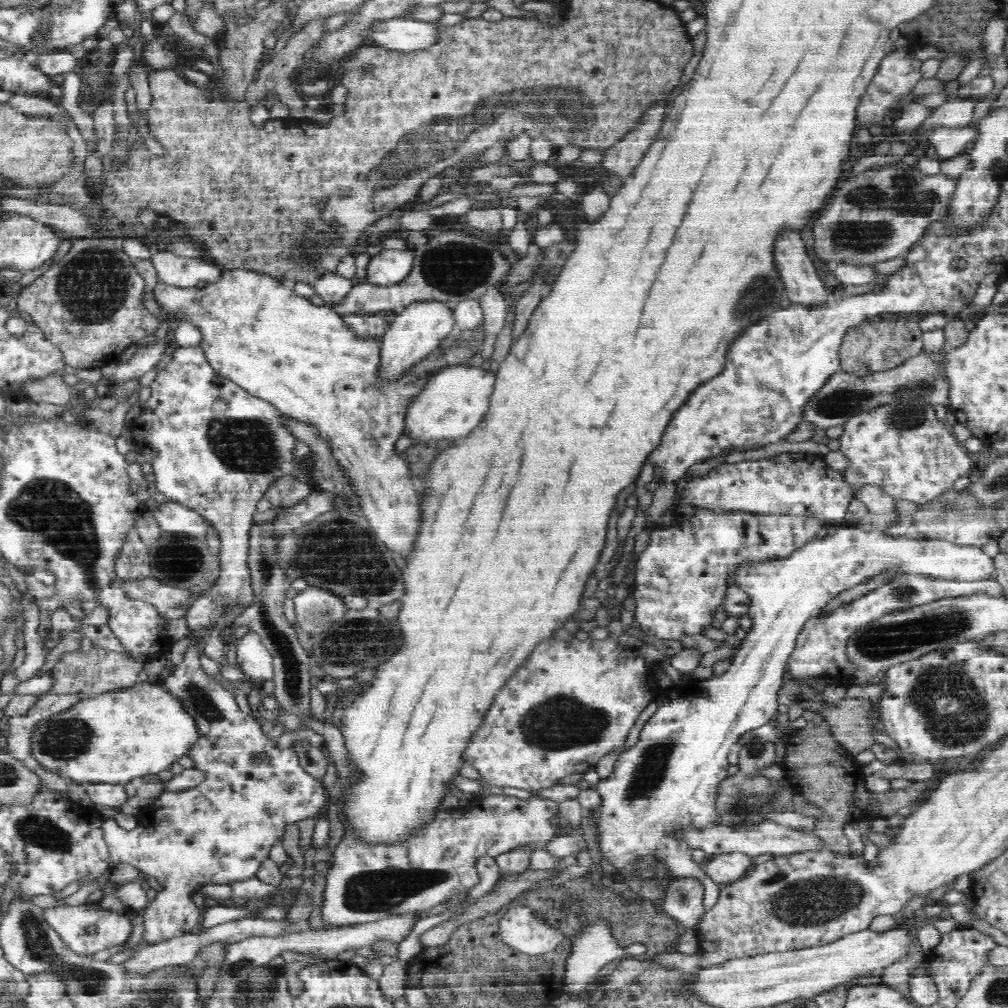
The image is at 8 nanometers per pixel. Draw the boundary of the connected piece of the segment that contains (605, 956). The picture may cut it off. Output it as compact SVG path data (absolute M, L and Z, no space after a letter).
M606 921L592 922L588 929L582 934L576 936L572 945L571 956L567 958L564 975L564 992L570 994L571 997L580 997L586 990L591 990L593 985L596 985L601 979L598 972L610 964L610 962L618 958L625 958L624 949L620 948L616 938L613 938L612 930Z

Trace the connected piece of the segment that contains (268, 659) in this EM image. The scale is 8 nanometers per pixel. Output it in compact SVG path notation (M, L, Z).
M255 633L238 640L238 665L256 684L262 684L274 676L273 658Z

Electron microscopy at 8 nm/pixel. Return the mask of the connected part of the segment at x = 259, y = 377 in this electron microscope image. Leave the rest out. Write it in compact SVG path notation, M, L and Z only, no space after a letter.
M236 269L236 270L222 270L220 278L213 283L208 283L203 288L190 287L180 288L178 286L169 285L162 281L154 287L152 294L161 309L163 317L168 318L174 324L177 321L187 320L193 324L202 333L202 340L199 342L199 347L204 351L208 364L216 371L216 374L227 378L228 380L238 384L244 388L250 395L263 399L271 403L281 415L294 418L300 422L314 426L324 441L329 442L330 450L333 450L333 457L340 464L340 468L344 469L344 474L348 477L348 484L351 483L354 493L360 499L360 510L362 515L368 520L369 526L374 530L378 540L381 540L392 552L408 556L412 552L413 540L416 539L416 534L421 530L421 513L420 513L420 500L421 497L417 495L414 484L408 478L409 468L407 463L400 459L396 450L396 440L400 438L404 430L404 414L407 414L406 406L410 404L410 400L422 392L424 386L427 385L430 376L434 375L438 370L459 364L459 362L466 361L468 357L474 356L476 352L480 352L483 342L483 326L476 328L476 330L456 331L445 341L438 346L432 354L428 354L426 358L422 358L420 362L416 362L416 366L412 366L412 370L406 370L400 378L384 379L379 374L380 366L380 338L363 338L360 334L355 334L351 327L343 321L341 314L335 310L326 307L324 304L319 303L317 300L310 300L304 296L295 294L293 286L287 283L280 283L275 278L257 273L251 270Z

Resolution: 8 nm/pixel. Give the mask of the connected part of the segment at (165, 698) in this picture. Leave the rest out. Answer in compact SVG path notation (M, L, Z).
M160 681L136 683L131 687L98 694L94 698L80 699L66 712L54 714L38 722L32 732L32 763L38 762L50 772L72 779L76 783L125 784L141 781L146 774L158 774L188 755L197 740L196 721Z

